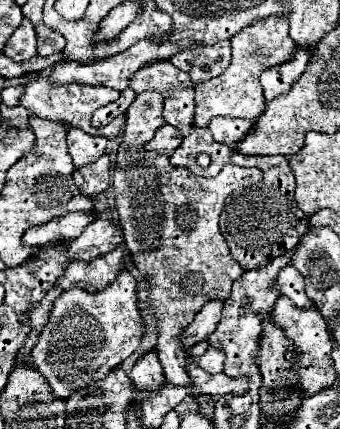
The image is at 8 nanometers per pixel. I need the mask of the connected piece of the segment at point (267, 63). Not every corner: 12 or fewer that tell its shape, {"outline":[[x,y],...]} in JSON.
{"outline":[[286,17],[232,39],[222,77],[194,87],[194,123],[264,113],[260,75],[294,59]]}

